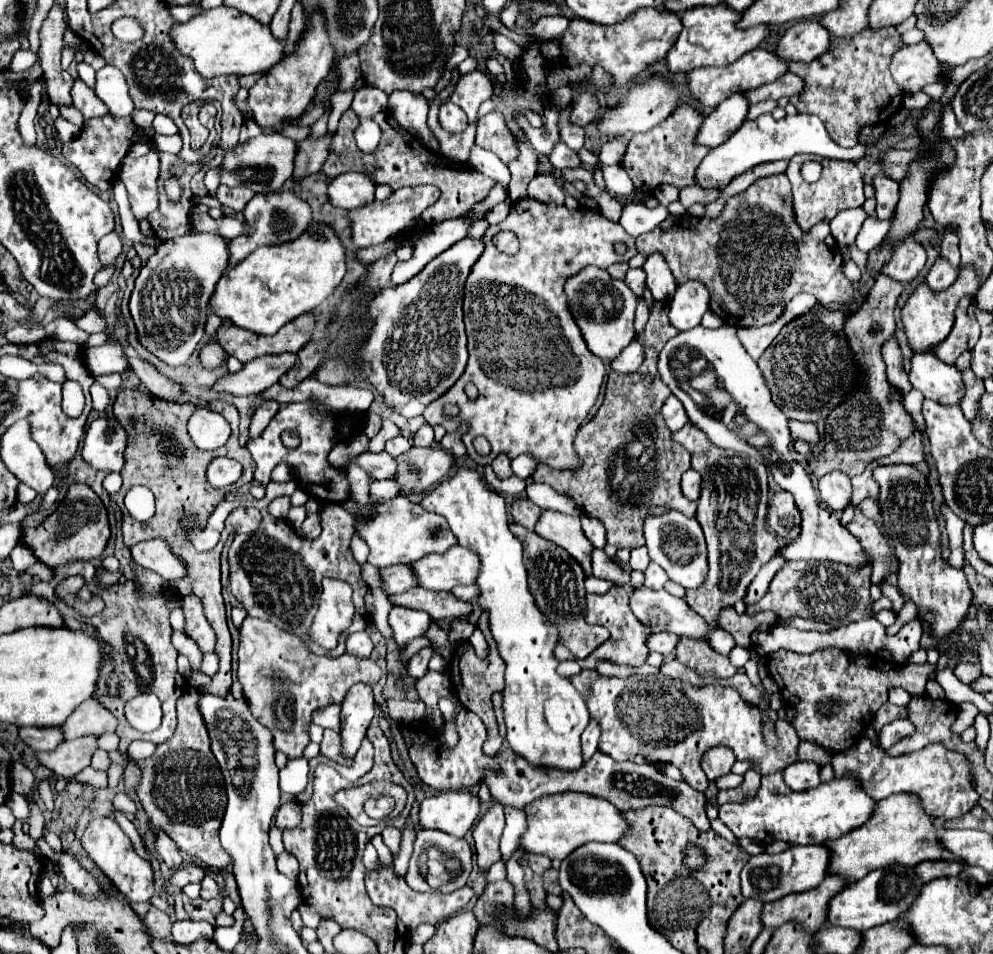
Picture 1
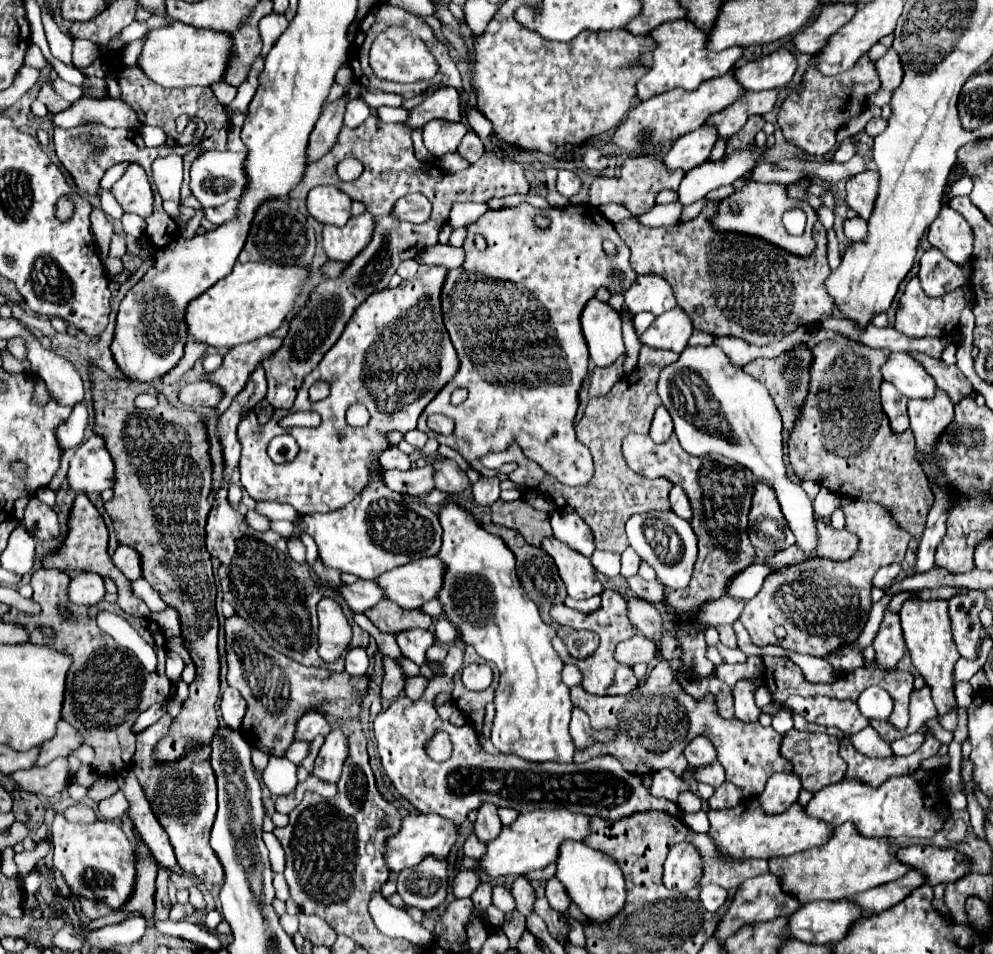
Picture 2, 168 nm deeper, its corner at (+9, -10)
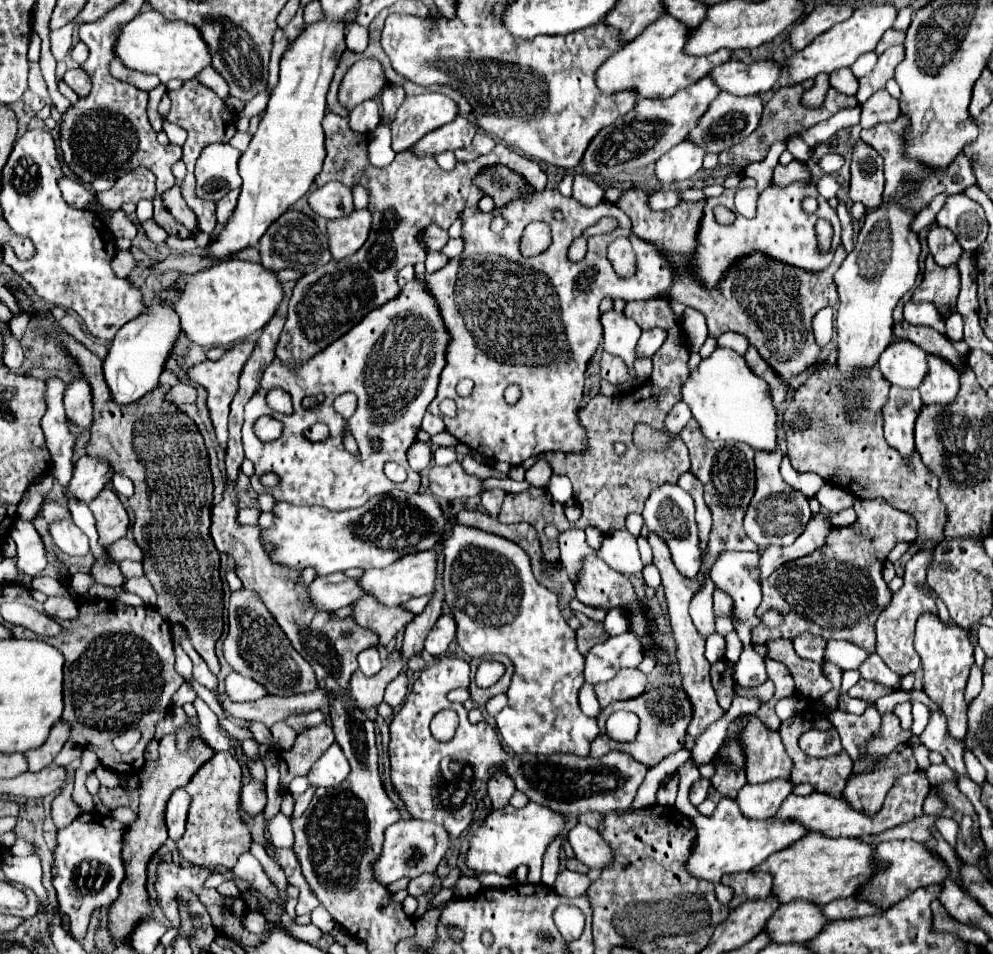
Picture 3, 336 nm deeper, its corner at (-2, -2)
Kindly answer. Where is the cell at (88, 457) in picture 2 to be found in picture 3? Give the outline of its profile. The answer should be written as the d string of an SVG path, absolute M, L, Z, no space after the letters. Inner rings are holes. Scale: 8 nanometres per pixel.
M83 456L75 462L73 478L67 486L67 498L75 498L79 502L89 504L97 498L97 494L111 482L113 470L103 464L103 460L93 456Z

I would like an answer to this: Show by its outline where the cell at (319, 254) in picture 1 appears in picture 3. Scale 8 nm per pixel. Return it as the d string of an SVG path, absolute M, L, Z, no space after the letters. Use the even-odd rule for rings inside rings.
M225 260L207 270L185 274L171 288L179 292L177 302L171 306L181 318L181 332L189 342L203 348L231 346L261 332L283 298L283 288L271 270L241 260Z

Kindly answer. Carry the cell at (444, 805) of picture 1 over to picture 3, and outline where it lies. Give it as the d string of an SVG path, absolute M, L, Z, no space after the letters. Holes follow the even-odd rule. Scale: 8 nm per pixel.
M403 818L385 830L383 850L379 854L379 860L375 860L375 864L371 866L373 876L375 876L375 880L379 880L379 884L389 886L391 882L395 882L399 878L413 880L425 872L435 872L437 864L441 862L441 858L445 856L449 846L451 846L451 836L447 834L445 828L431 824L431 822Z

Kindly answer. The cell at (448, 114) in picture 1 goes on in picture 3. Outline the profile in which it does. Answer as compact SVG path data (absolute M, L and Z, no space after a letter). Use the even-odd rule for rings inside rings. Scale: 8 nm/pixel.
M457 116L453 122L429 132L427 136L423 136L419 142L415 142L409 150L415 156L425 156L425 154L441 154L447 150L457 150L457 148L465 148L467 144L471 144L473 136L475 136L477 128L473 122L465 120L463 116Z

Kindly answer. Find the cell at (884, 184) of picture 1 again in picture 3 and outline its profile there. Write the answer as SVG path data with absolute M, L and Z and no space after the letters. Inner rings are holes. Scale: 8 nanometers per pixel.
M857 140L851 152L851 200L873 210L881 204L883 184L883 158L867 142Z

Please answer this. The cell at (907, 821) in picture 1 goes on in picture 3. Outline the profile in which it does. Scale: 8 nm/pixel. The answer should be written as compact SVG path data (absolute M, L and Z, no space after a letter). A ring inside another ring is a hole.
M811 832L789 848L773 854L759 868L753 870L773 876L771 892L779 902L785 904L793 900L807 900L825 906L831 900L853 896L859 886L873 876L871 854L873 848L859 842L857 838L825 838L817 832Z

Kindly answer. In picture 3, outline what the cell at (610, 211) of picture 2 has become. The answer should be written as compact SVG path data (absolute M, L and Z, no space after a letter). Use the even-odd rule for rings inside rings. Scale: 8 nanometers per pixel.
M661 190L649 198L649 206L653 210L667 210L681 202L681 194L677 190Z

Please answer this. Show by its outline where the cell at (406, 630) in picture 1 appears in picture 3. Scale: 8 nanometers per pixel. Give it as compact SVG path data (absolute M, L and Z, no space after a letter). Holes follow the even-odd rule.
M441 614L439 620L435 622L433 630L427 634L425 640L425 650L431 656L443 656L447 652L447 646L455 640L455 632L457 632L457 624L453 620L451 614Z

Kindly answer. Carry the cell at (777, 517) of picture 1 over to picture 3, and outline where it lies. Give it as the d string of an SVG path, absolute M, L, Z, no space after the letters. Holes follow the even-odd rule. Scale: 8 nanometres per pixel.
M777 448L775 452L755 452L755 496L751 498L751 504L745 512L745 532L747 536L759 546L767 548L771 544L779 546L789 546L807 526L811 520L811 510L809 510L809 500L795 488L791 488L779 474L779 464L781 464L783 452Z

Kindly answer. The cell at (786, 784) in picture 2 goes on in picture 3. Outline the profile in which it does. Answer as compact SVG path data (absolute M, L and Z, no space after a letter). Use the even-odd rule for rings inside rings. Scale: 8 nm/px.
M773 780L765 784L745 784L735 802L739 804L739 810L743 816L751 820L765 820L775 816L779 804L791 794L793 784L791 780Z

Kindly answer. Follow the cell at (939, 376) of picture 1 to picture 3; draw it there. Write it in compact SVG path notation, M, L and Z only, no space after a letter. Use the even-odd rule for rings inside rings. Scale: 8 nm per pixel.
M895 340L879 356L885 380L901 388L919 388L927 374L927 354L911 340Z

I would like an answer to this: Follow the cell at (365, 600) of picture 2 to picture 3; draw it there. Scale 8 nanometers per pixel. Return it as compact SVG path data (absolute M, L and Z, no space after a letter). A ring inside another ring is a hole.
M337 572L337 574L315 578L307 586L307 594L309 594L311 606L315 606L315 610L335 612L343 606L353 604L357 598L361 598L363 590L359 588L357 580L347 578L345 574Z

